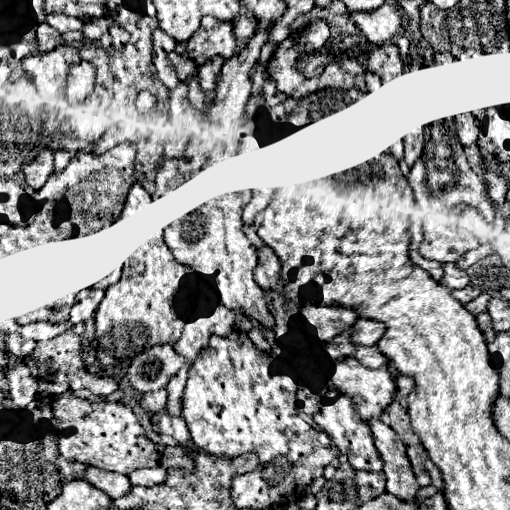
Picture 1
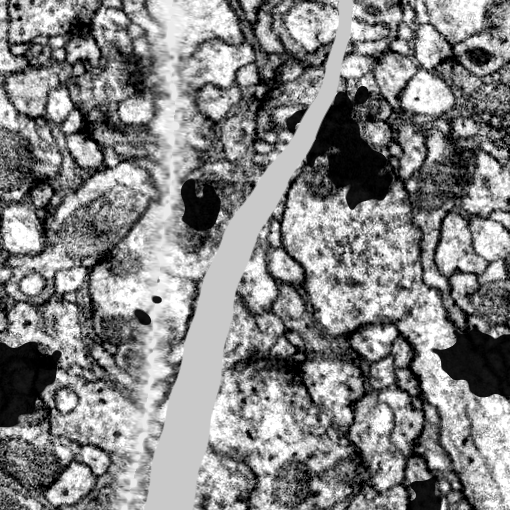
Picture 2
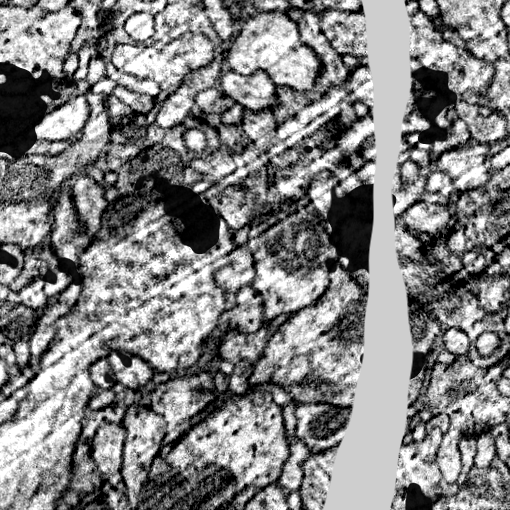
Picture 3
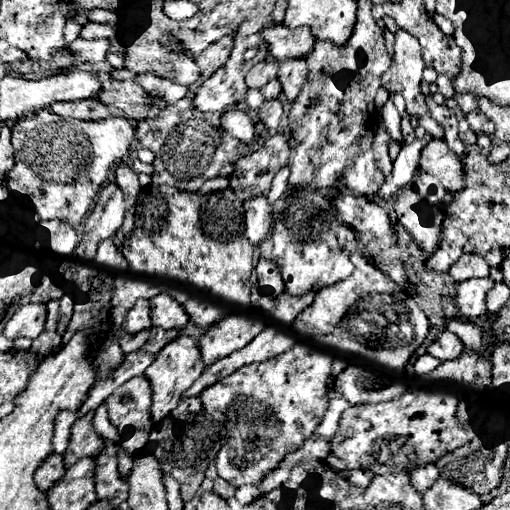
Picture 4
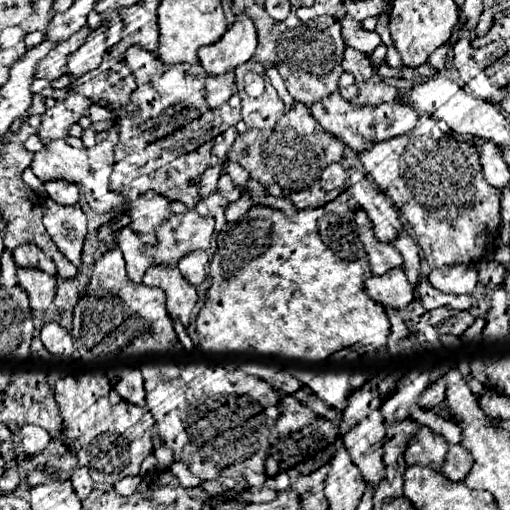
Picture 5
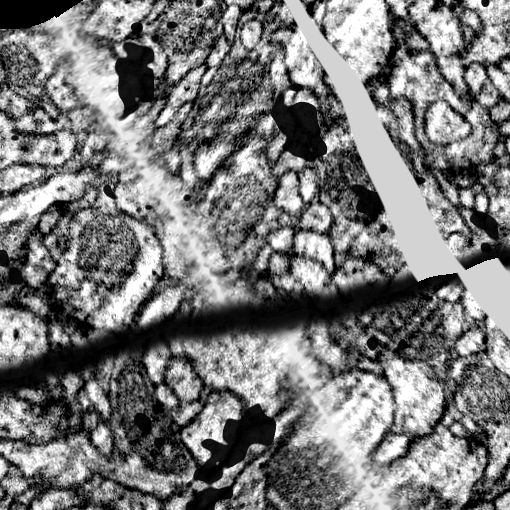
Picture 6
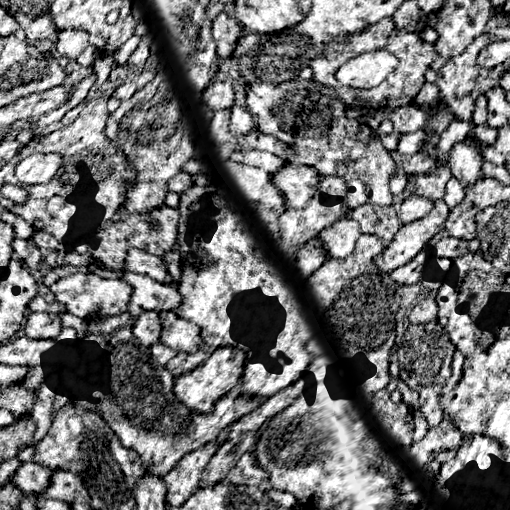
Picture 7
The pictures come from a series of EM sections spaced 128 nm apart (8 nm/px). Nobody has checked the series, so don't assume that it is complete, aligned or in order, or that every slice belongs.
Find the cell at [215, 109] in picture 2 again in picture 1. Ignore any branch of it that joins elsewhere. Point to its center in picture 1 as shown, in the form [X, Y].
[208, 73]

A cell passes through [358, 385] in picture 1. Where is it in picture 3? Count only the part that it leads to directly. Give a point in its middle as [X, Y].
[109, 446]

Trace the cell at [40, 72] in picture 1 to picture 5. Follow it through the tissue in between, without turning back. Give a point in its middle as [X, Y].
[88, 169]

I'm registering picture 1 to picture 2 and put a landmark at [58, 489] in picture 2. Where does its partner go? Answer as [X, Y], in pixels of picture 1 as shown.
[63, 501]

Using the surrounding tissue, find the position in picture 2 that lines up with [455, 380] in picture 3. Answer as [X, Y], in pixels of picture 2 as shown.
[69, 318]

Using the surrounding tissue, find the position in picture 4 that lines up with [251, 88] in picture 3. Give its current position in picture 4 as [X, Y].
[306, 53]

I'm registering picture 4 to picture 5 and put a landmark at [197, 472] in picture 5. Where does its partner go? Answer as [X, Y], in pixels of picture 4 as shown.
[275, 469]

